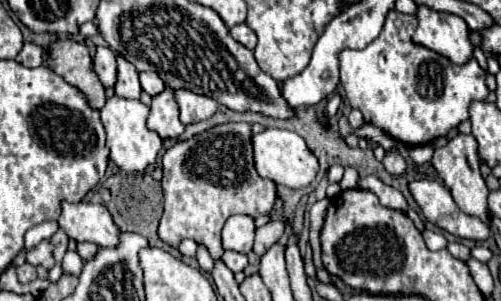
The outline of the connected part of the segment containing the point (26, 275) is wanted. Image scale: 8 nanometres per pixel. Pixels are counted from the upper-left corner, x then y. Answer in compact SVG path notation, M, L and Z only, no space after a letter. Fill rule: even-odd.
M24 263L24 265L16 267L16 271L18 271L18 281L20 281L22 285L32 283L32 281L36 279L36 267L30 265L30 263Z

